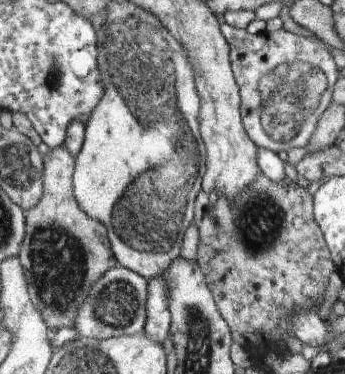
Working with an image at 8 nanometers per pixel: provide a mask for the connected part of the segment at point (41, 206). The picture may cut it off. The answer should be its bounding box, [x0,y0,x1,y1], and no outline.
[18,145,119,331]

